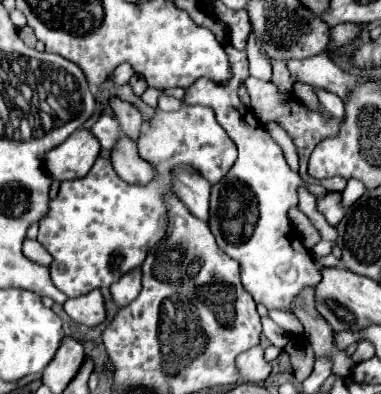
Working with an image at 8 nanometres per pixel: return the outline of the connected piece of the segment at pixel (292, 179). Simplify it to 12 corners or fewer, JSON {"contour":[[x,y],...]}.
{"contour":[[226,46],[228,86],[198,80],[238,160],[212,186],[208,226],[266,308],[320,282],[288,240],[304,182],[238,98],[246,52]]}

